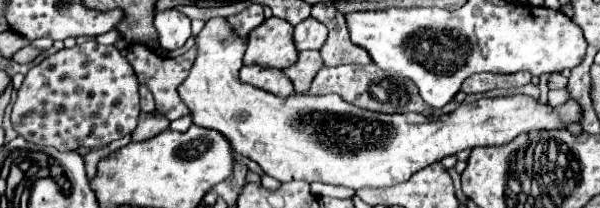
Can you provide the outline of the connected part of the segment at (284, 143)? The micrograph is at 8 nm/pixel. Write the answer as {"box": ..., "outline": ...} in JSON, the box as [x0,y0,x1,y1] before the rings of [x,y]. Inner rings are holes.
{"box":[179,17,581,191],"outline":[[[223,17],[205,23],[203,31],[197,35],[197,47],[199,47],[197,61],[189,77],[179,85],[179,95],[185,101],[185,105],[191,109],[191,117],[195,125],[219,131],[231,143],[235,153],[253,159],[267,175],[271,175],[281,183],[303,179],[309,183],[319,181],[329,185],[343,185],[355,191],[361,187],[393,187],[409,181],[411,175],[421,171],[423,167],[441,161],[447,155],[455,155],[463,149],[503,145],[515,139],[523,131],[561,129],[567,127],[567,123],[577,123],[581,117],[579,105],[575,101],[567,101],[551,109],[549,105],[539,105],[535,99],[527,95],[497,97],[497,99],[483,97],[475,103],[461,105],[457,111],[441,117],[425,117],[419,113],[401,113],[401,115],[373,113],[343,101],[335,93],[279,97],[239,81],[239,69],[243,67],[243,53],[247,45],[243,39],[239,39],[233,33],[233,29]]]}

